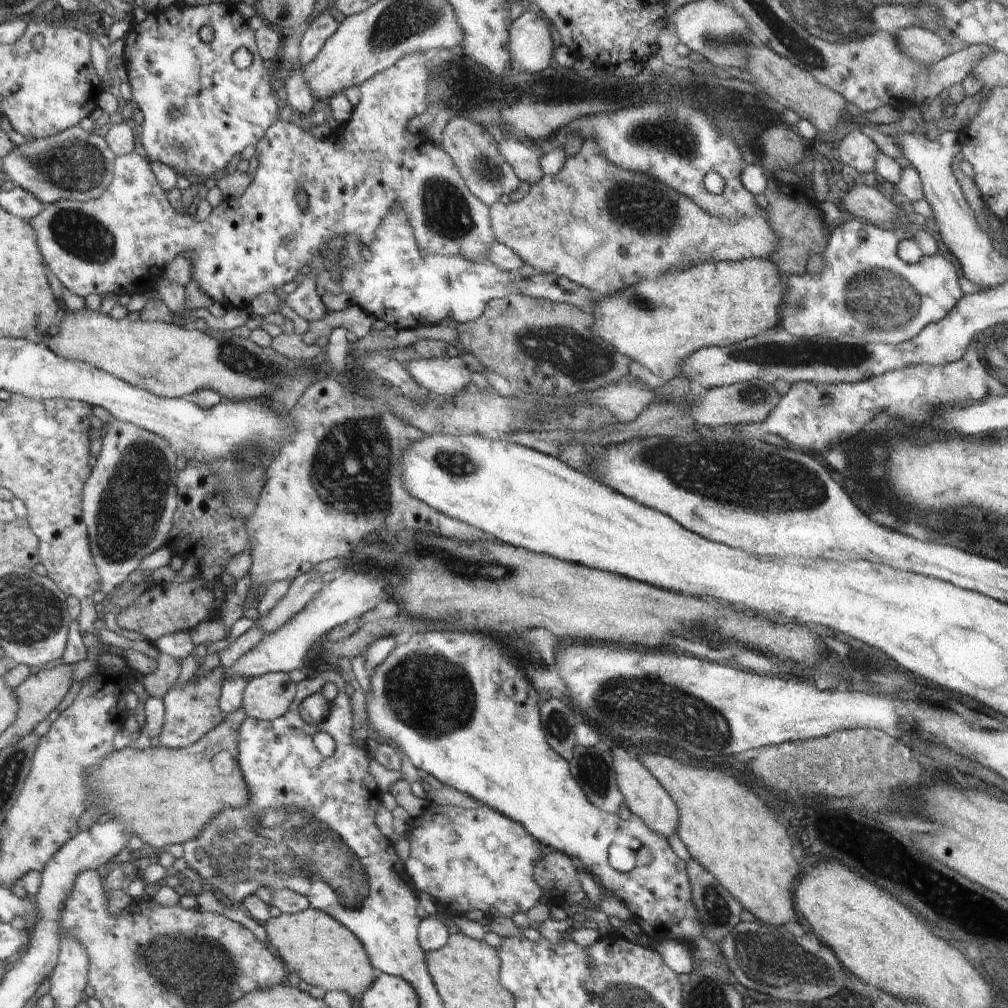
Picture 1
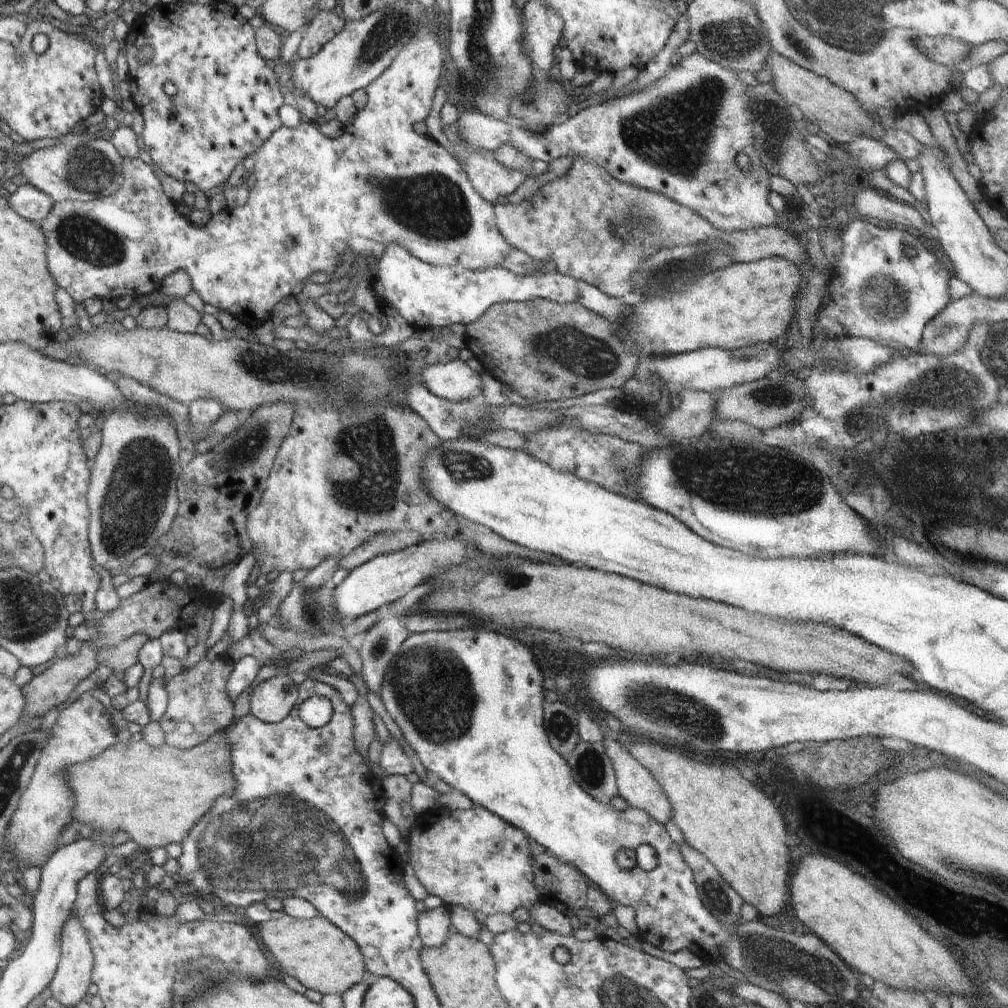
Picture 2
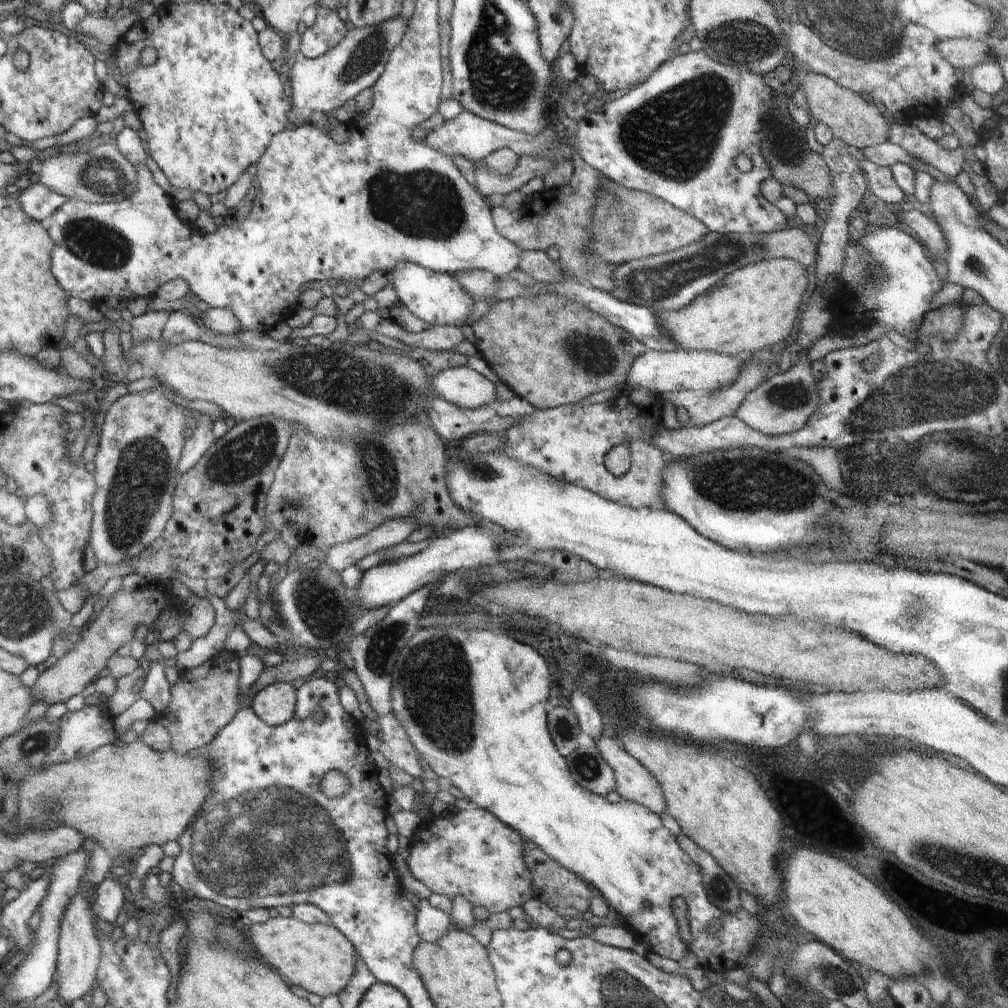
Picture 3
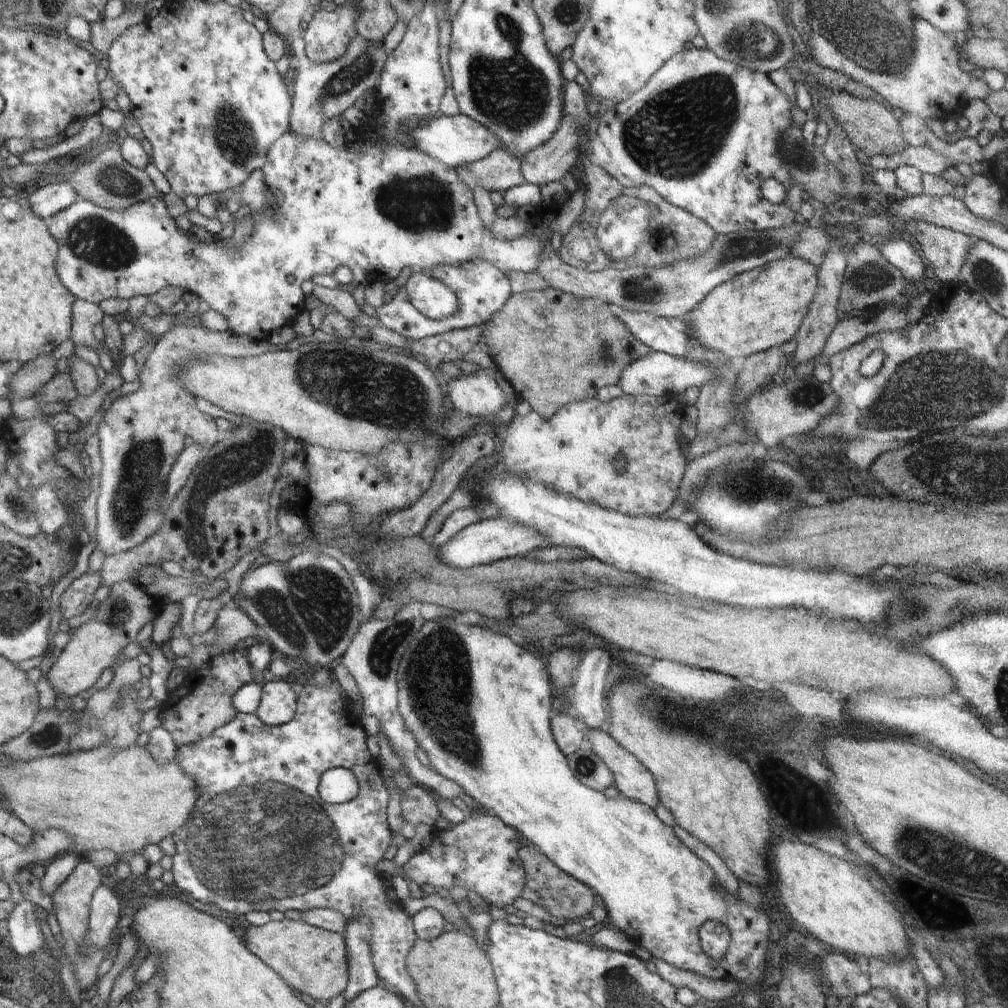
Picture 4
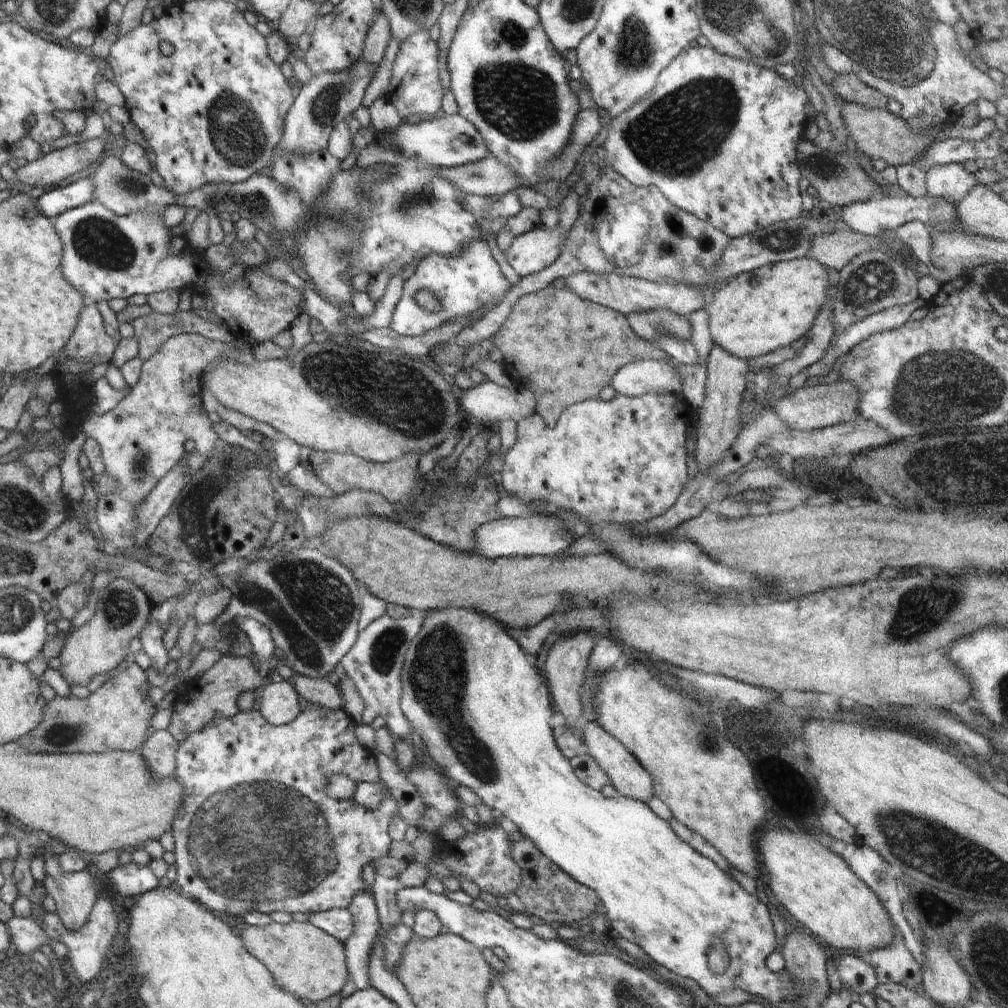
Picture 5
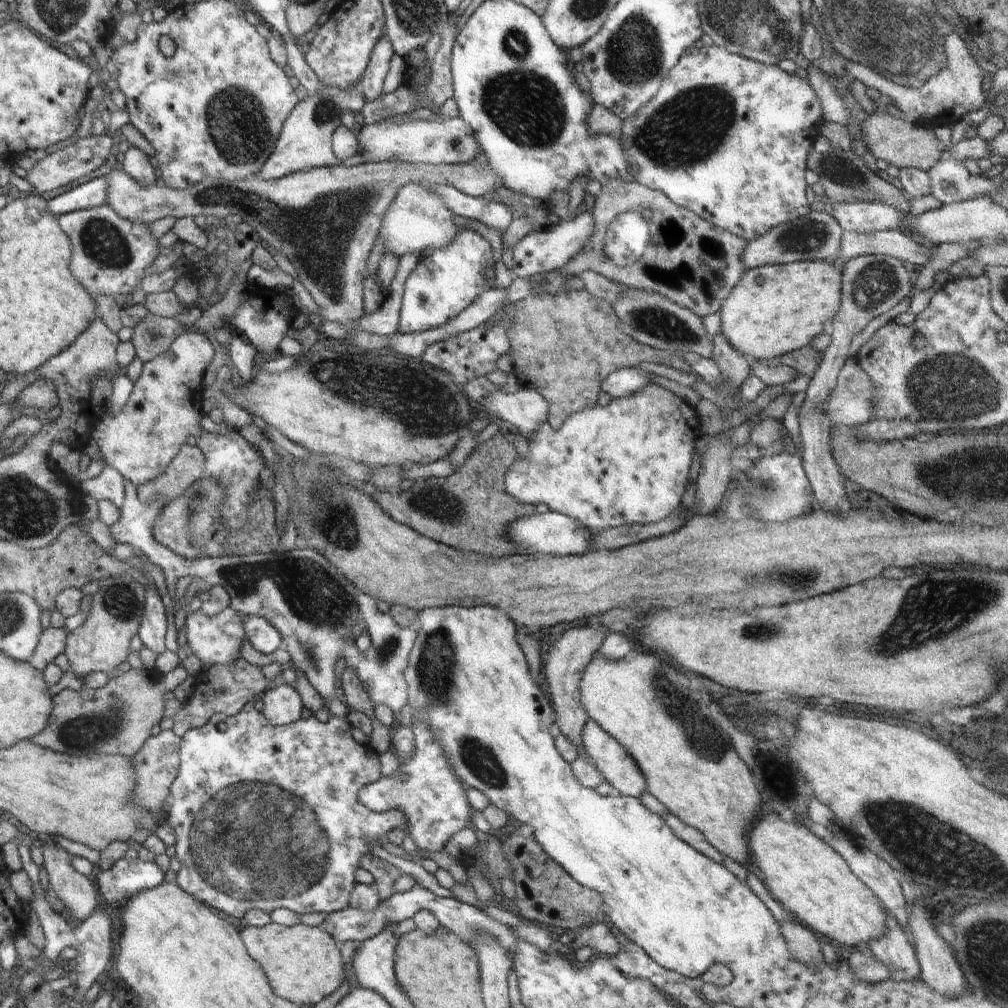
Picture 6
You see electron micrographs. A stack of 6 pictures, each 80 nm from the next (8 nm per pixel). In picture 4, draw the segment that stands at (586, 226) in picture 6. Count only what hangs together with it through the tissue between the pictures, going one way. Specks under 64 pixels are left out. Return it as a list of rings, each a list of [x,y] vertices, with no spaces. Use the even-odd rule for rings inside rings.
[[[429,1],[419,15],[411,18],[401,42],[387,56],[375,94],[378,114],[374,118],[366,118],[358,127],[360,137],[351,136],[353,141],[357,140],[363,146],[358,160],[344,160],[346,150],[330,146],[323,138],[304,140],[294,133],[284,133],[272,146],[261,170],[265,183],[278,200],[254,219],[253,235],[241,248],[222,249],[220,245],[228,244],[231,238],[215,238],[214,242],[206,244],[198,242],[192,234],[183,233],[168,216],[160,196],[149,197],[144,203],[122,211],[101,207],[82,198],[55,214],[50,224],[50,231],[60,246],[57,273],[64,286],[76,298],[96,304],[106,298],[149,297],[168,285],[182,287],[223,314],[231,332],[262,342],[268,341],[275,330],[292,325],[296,315],[305,310],[306,295],[301,289],[302,282],[316,275],[332,274],[338,266],[348,266],[352,270],[353,282],[363,283],[364,286],[378,282],[387,284],[406,266],[415,273],[436,265],[459,265],[474,259],[487,260],[504,274],[507,270],[526,275],[536,271],[549,242],[532,233],[511,241],[497,239],[478,216],[472,190],[460,180],[455,168],[428,156],[420,148],[388,143],[394,138],[396,140],[400,132],[407,131],[407,124],[412,118],[417,116],[425,120],[434,116],[446,92],[446,81],[438,59],[435,4]]]

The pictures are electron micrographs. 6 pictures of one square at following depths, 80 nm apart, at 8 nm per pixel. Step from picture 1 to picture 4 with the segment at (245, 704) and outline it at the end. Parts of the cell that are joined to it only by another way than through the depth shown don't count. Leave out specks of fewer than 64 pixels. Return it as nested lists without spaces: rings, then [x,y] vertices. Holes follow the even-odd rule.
[[[279,678],[262,681],[262,696],[255,715],[268,726],[280,726],[294,719],[296,696],[292,688]]]

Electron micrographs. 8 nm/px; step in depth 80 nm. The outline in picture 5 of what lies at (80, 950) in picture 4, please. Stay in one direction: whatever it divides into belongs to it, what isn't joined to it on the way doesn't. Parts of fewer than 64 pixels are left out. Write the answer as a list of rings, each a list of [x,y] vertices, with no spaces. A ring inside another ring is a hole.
[[[46,850],[41,855],[45,860],[46,870],[43,884],[46,893],[56,902],[56,914],[68,932],[81,929],[100,896],[96,890],[96,882],[87,870],[63,871],[58,858],[60,851]]]

